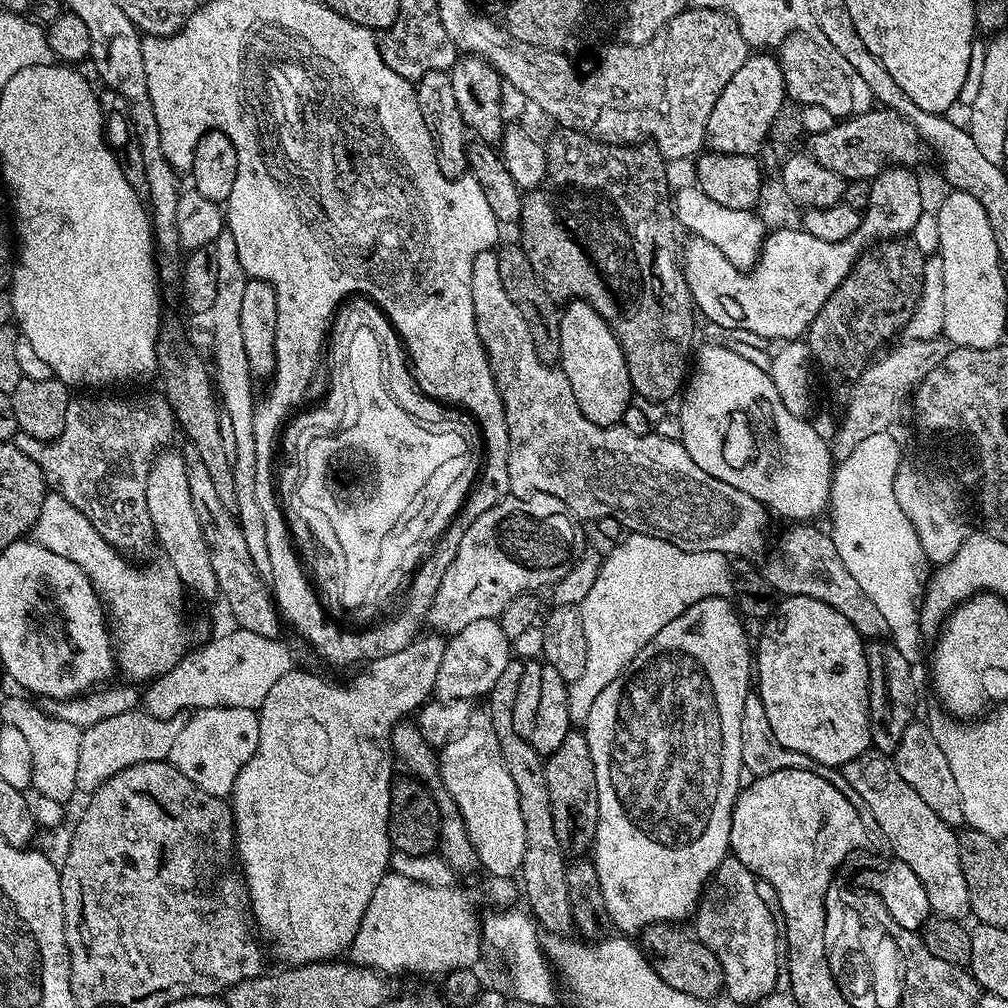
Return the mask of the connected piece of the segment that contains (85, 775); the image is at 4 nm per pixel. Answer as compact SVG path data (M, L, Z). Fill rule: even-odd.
M135 710L117 714L114 718L105 718L83 729L78 746L77 793L97 792L107 780L114 774L118 774L118 770L126 770L126 766L167 760L170 749L177 739L176 732L181 733L180 724L186 723L184 723L184 716L178 714L174 714L169 720L163 720L150 715L147 710Z

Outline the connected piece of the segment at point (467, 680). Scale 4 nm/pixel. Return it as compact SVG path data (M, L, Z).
M499 619L470 622L466 630L451 633L447 637L442 654L442 666L438 666L435 695L441 700L471 700L487 697L488 691L498 682L502 670L513 659L513 645L502 630Z

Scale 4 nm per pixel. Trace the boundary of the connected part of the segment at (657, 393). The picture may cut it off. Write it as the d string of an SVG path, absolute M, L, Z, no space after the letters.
M561 127L558 132L554 133L552 137L549 138L548 144L546 143L546 159L548 165L544 171L544 183L540 185L539 188L531 189L524 196L524 205L520 211L520 219L518 221L518 229L520 228L520 237L518 237L518 243L521 248L523 248L524 253L530 258L530 266L534 266L534 270L538 274L538 278L543 282L545 290L550 294L550 298L557 302L567 302L569 300L585 300L590 306L594 306L594 310L598 310L598 314L602 314L602 318L610 326L610 330L614 334L614 338L618 338L618 346L622 346L622 354L626 358L626 370L630 374L630 382L632 383L633 393L637 397L640 396L644 400L668 400L673 396L673 398L679 397L681 395L682 389L686 384L686 377L690 372L690 357L693 355L694 347L692 348L692 331L696 328L696 320L698 321L697 313L694 311L694 305L692 303L692 295L688 289L688 283L684 277L681 265L678 263L678 256L672 253L672 247L675 246L676 240L672 237L672 228L674 229L674 213L672 210L671 203L668 199L670 196L670 188L668 192L668 176L664 173L664 167L666 167L666 161L663 156L655 146L648 142L631 143L631 144L605 144L604 141L595 139L585 133L577 132L575 128L563 128Z

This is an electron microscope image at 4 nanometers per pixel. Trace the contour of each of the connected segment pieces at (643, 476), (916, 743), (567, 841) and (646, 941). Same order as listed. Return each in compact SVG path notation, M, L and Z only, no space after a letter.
M489 250L474 258L470 294L474 298L476 333L488 355L488 365L492 367L506 414L506 430L510 438L506 470L510 474L508 491L511 495L553 496L581 521L595 522L603 516L613 516L629 533L641 532L662 538L682 550L722 552L729 558L765 555L764 531L768 528L770 513L762 502L750 498L746 490L738 490L738 486L730 486L730 482L722 482L706 474L706 470L702 470L702 466L686 454L679 439L667 440L657 434L635 436L623 426L603 428L590 422L590 418L578 410L578 402L574 398L574 390L570 390L570 382L566 382L566 374L559 367L540 361L530 330L526 322L522 322L522 314L518 314L518 306L506 298L506 289L502 287L498 271L498 251Z
M913 722L906 726L894 753L894 763L898 774L914 786L914 794L918 794L918 798L922 798L922 802L926 802L942 822L953 826L964 824L962 800L958 798L954 774L950 774L950 762L946 762L946 754L942 754L942 746L938 746L938 738L934 738L927 723Z
M573 730L566 734L562 746L554 750L544 760L544 773L546 774L546 790L550 790L550 810L554 818L554 835L558 837L558 846L569 857L580 858L584 852L593 847L596 842L596 831L598 830L598 782L594 774L594 758L590 754L590 746L586 742L583 731Z
M651 924L639 933L638 944L644 955L652 963L652 968L666 982L666 986L674 986L674 990L682 990L699 1000L715 1001L716 995L724 992L724 975L722 966L714 954L702 941L679 932L679 927L670 924Z

